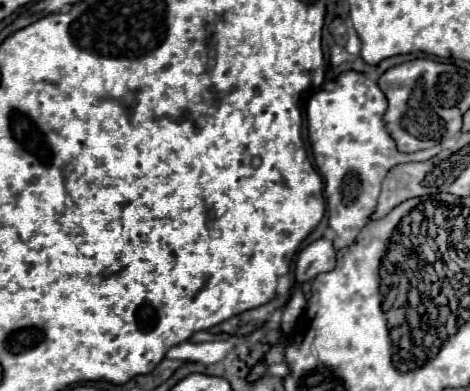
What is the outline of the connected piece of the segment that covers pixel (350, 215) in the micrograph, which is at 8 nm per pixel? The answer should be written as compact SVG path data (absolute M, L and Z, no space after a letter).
M342 72L332 90L320 90L310 96L306 104L308 138L312 144L314 162L324 178L324 198L328 210L328 226L334 230L334 248L350 246L356 234L370 222L380 184L386 172L402 162L428 160L440 152L442 146L418 150L412 154L398 152L392 136L384 126L386 96L374 80L364 72Z

